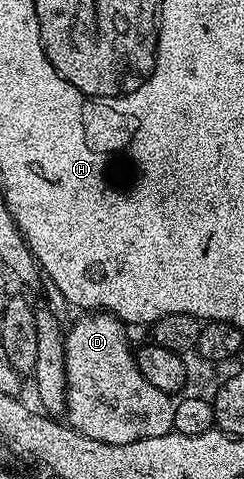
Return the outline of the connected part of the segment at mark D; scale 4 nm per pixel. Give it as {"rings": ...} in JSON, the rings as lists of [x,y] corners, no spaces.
{"rings":[[[85,312],[73,322],[73,327],[65,330],[65,371],[67,372],[67,392],[65,393],[64,417],[68,425],[91,440],[103,440],[103,444],[131,444],[135,440],[147,440],[151,436],[163,436],[173,430],[175,402],[155,384],[147,381],[147,376],[139,372],[139,364],[134,347],[129,347],[125,335],[126,323],[120,322],[113,314]]]}

